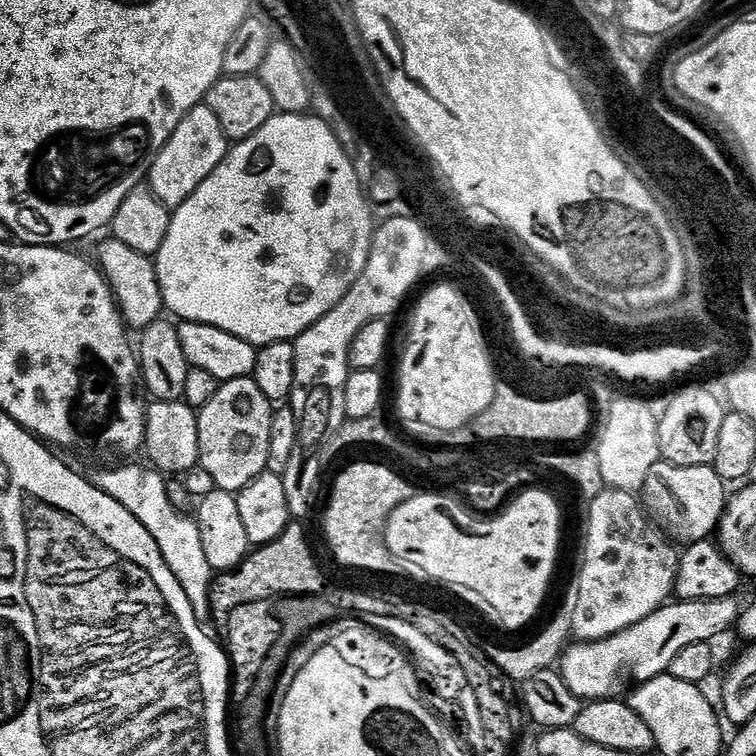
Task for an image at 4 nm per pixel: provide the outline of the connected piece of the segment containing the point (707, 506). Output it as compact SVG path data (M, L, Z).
M661 462L650 470L646 478L642 489L642 504L649 517L673 541L687 546L709 539L717 531L726 507L724 488L726 481L716 473L715 467L674 466Z

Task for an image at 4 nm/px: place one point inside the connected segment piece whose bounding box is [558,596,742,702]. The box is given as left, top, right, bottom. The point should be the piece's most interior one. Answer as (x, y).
(609, 669)

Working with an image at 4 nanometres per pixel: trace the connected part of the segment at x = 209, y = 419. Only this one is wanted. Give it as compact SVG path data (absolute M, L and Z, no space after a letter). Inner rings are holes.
M251 376L223 381L218 394L214 394L214 398L210 398L210 402L206 402L206 406L199 409L197 424L200 458L198 464L206 470L206 474L210 474L210 478L214 478L216 487L224 492L239 494L244 487L266 471L270 458L270 426L273 411L273 401L268 400L266 394L262 394L262 390L258 390L256 381Z

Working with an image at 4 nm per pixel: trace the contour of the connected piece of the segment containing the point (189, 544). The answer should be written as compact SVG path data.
M132 462L127 464L130 465L114 470L90 472L89 480L96 489L121 502L150 532L158 544L163 560L170 566L171 572L178 578L186 596L190 598L195 617L201 623L207 623L211 619L208 592L214 578L214 569L202 549L201 531L198 530L195 519L170 502L167 479L158 470L150 466L134 466Z

